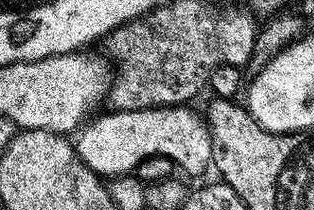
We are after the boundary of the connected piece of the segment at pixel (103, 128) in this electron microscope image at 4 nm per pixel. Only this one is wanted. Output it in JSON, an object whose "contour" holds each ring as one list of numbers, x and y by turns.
{"contour":[[182,104,152,110,108,112,98,122,90,121,80,131,81,139,75,142,77,154,102,176,128,175,136,171,143,159,156,154,167,156,189,174,201,174,205,169,208,171,212,163,212,136,206,119,189,109,193,108]]}

